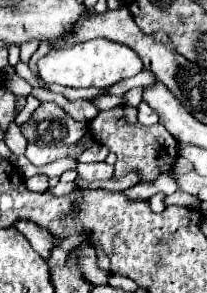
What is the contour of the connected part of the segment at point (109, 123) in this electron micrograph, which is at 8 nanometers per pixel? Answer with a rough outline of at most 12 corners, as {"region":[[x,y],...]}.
{"region":[[137,109],[99,111],[87,131],[117,155],[113,179],[155,181],[178,141]]}

